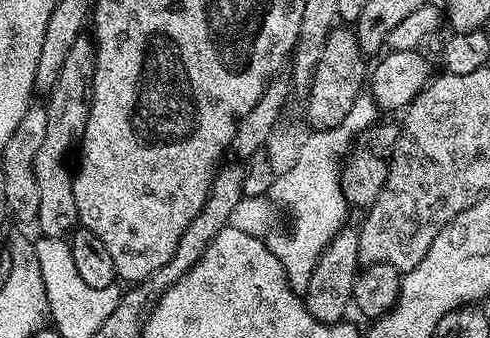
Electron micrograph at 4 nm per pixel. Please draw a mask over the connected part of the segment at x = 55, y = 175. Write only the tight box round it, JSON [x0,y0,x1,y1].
[35,36,97,238]

